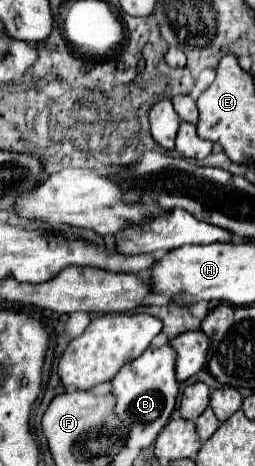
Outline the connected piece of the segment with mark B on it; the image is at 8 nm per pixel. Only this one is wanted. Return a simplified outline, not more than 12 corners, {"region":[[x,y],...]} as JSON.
{"region":[[150,346],[110,382],[126,448],[148,448],[178,394],[176,354]]}

